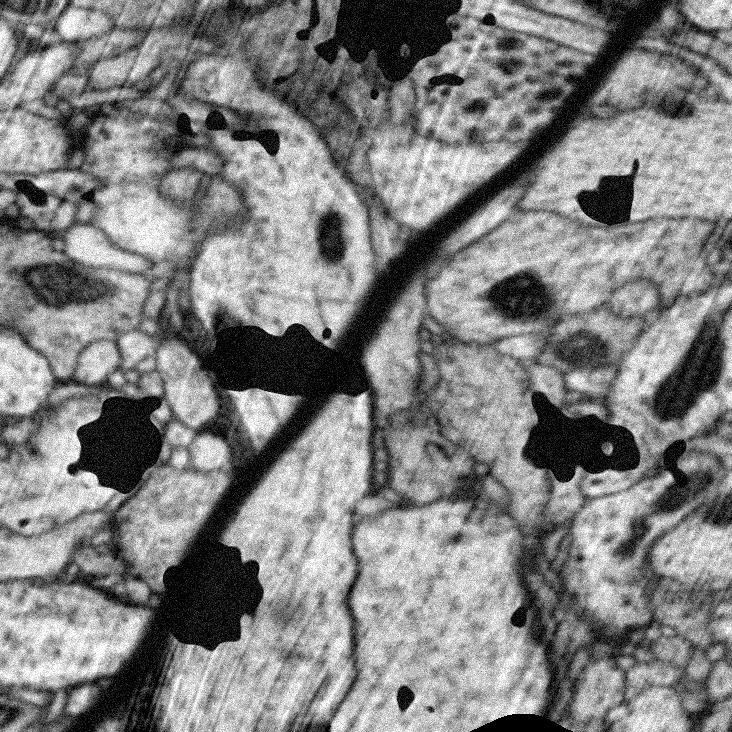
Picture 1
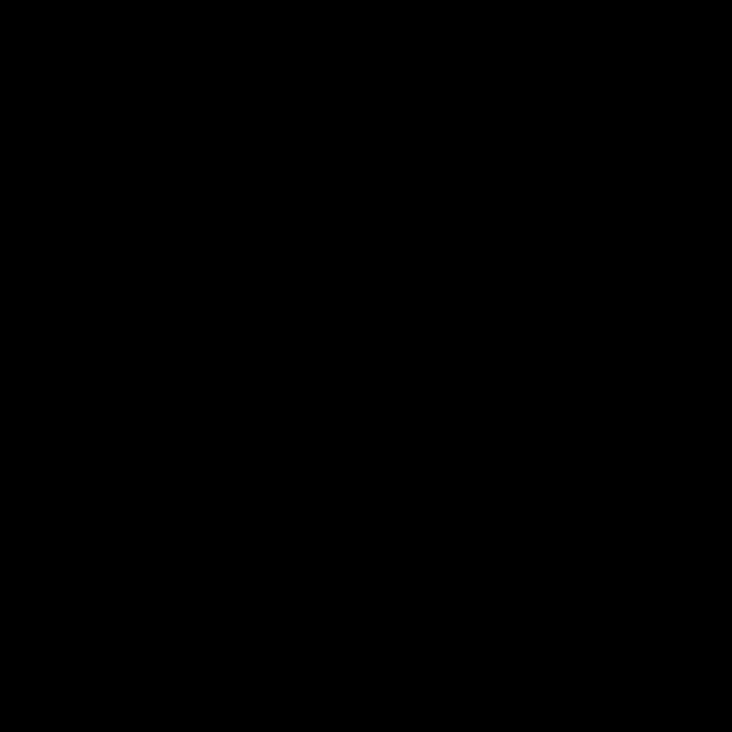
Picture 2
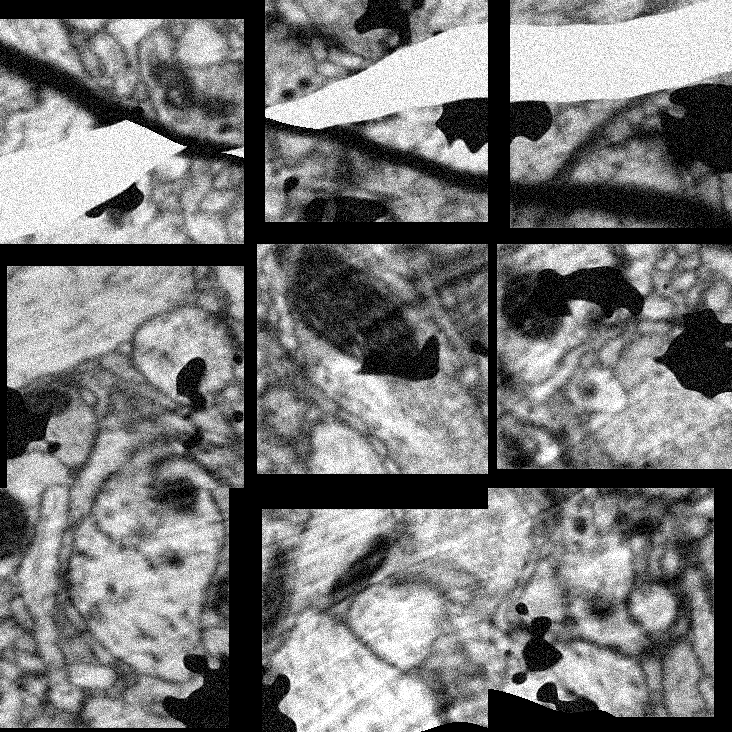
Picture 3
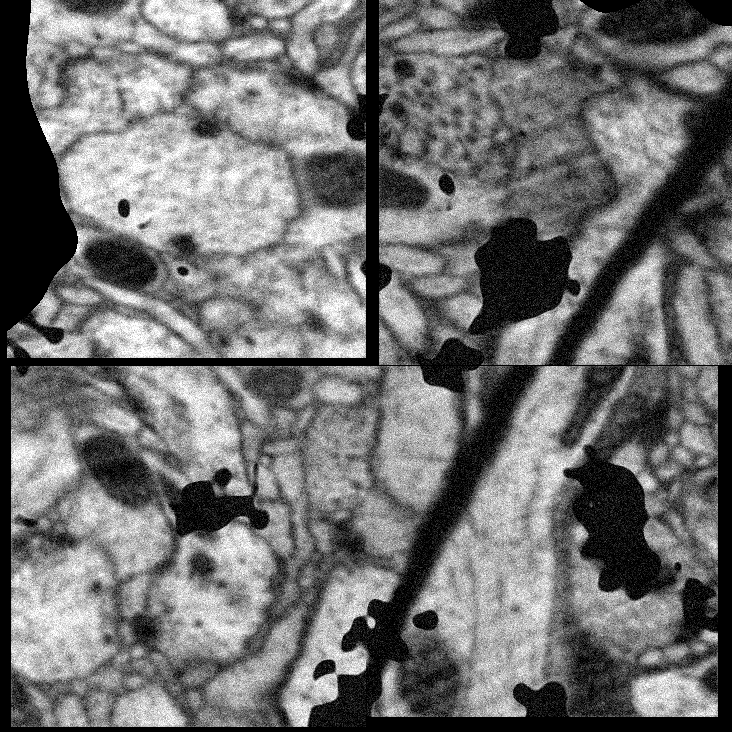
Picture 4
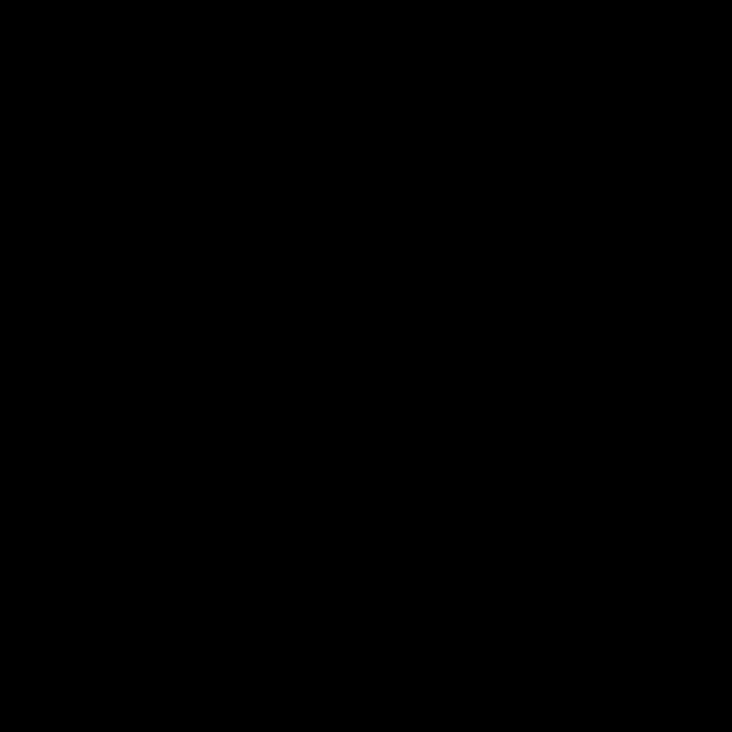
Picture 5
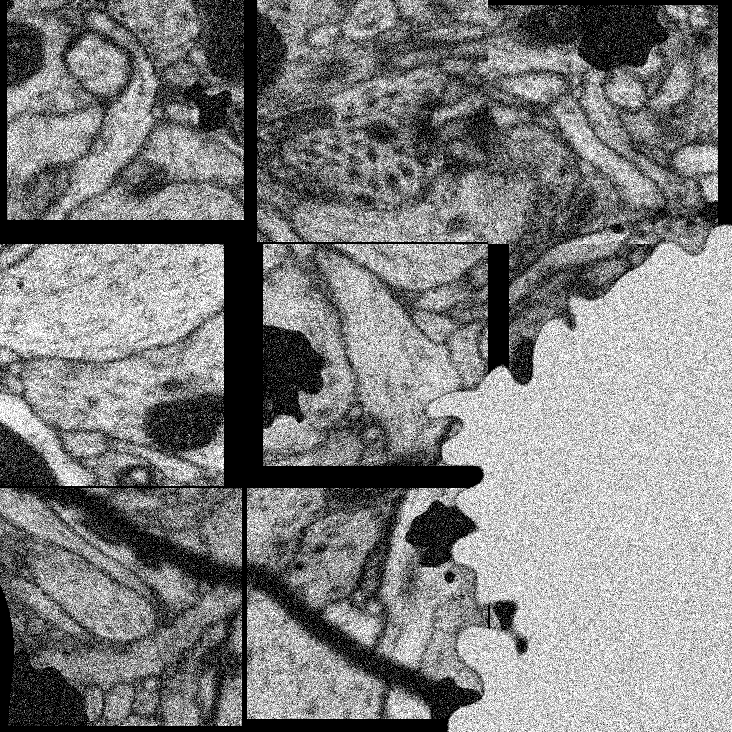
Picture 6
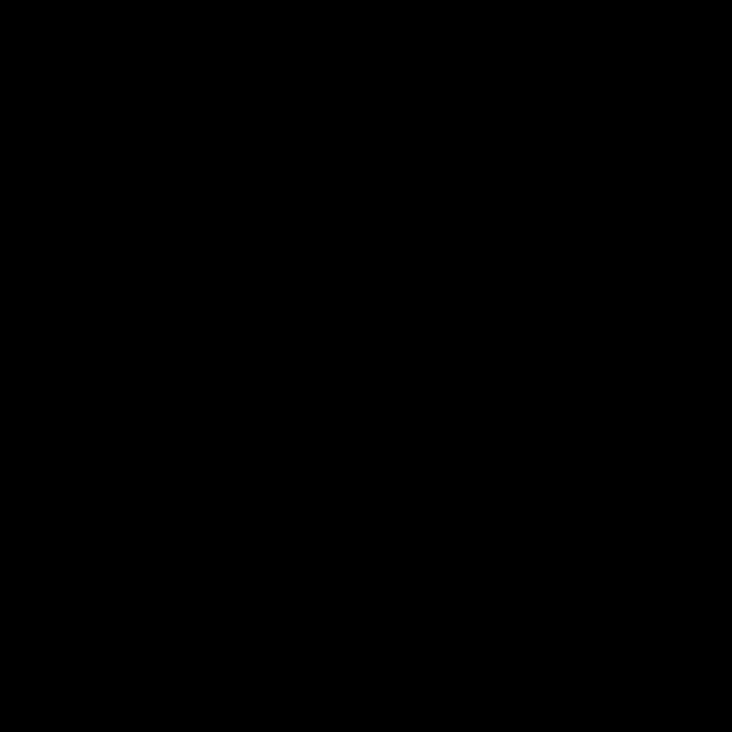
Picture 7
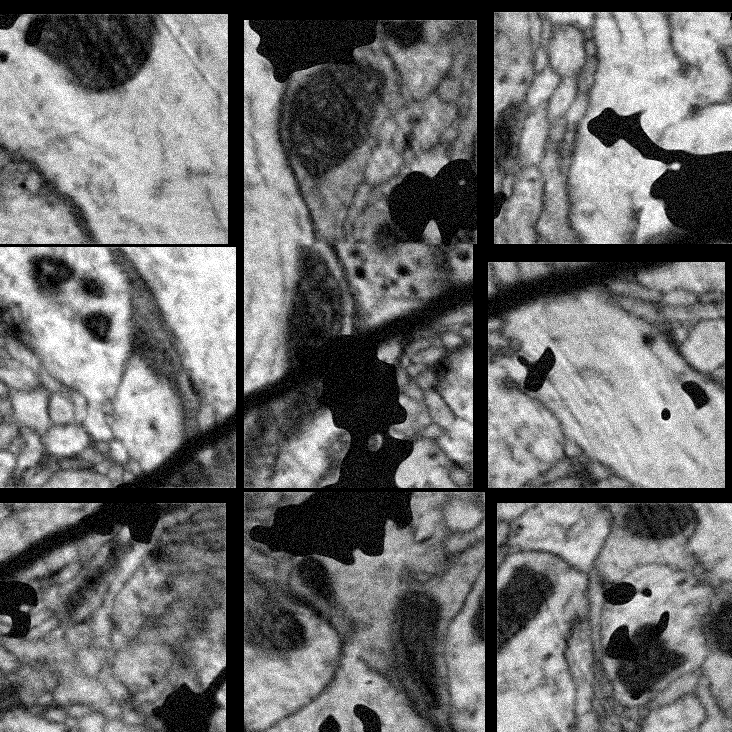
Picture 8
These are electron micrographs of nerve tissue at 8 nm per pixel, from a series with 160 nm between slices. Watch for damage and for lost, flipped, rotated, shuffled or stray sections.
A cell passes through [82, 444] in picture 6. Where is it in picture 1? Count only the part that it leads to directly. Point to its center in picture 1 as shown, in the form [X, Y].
[635, 298]

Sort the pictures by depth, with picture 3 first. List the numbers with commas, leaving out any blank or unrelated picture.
3, 8, 4, 1, 6

